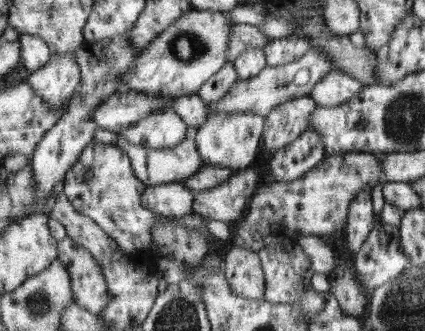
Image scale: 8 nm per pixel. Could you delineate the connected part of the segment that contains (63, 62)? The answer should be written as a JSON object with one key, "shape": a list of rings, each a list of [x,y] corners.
{"shape":[[[76,51],[72,53],[54,53],[38,71],[31,73],[28,82],[35,92],[44,97],[50,107],[62,107],[68,97],[80,85],[80,66],[76,60]]]}

